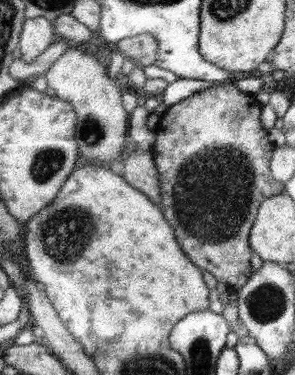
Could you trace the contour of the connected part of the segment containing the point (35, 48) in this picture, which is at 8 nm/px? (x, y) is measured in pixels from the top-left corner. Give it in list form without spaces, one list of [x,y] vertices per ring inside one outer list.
[[[32,17],[23,20],[18,45],[22,53],[21,59],[29,63],[38,58],[49,47],[54,37],[54,28],[49,19]]]

